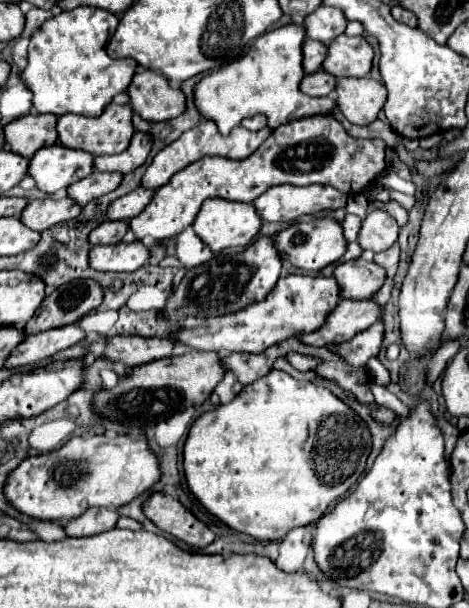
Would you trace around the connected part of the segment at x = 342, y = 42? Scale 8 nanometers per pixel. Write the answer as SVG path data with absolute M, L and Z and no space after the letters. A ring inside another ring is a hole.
M340 35L328 45L328 55L322 63L322 69L336 79L366 77L372 67L372 57L374 51L364 37Z

